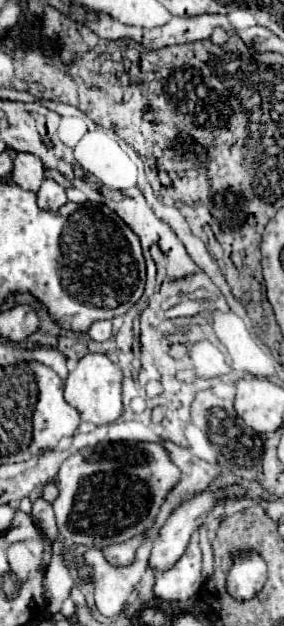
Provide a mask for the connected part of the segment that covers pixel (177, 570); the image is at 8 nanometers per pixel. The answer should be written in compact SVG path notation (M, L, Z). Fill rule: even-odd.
M193 537L189 543L189 549L185 555L177 561L177 565L163 573L157 575L155 579L155 595L161 601L187 601L197 593L197 587L203 583L201 577L201 549L199 549L199 539Z

